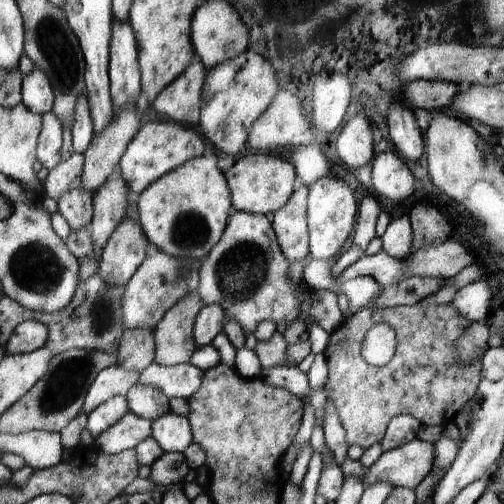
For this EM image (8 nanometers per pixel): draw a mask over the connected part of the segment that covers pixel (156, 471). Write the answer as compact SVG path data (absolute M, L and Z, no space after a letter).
M163 452L150 470L150 480L158 486L170 486L184 481L190 472L184 452Z

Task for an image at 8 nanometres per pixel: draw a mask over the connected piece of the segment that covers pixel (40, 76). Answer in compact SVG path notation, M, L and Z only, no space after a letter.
M34 67L32 72L23 76L20 93L21 102L31 112L43 116L52 111L54 103L52 86L48 82L47 75L40 68Z

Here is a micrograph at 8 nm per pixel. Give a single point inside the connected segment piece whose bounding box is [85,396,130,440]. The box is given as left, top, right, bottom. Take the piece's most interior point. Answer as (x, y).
(106, 415)

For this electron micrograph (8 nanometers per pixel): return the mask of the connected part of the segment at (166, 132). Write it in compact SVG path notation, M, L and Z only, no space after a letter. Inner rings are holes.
M147 121L144 127L128 144L128 151L124 152L120 168L123 170L123 180L128 186L128 190L139 196L143 191L147 191L156 180L161 179L168 172L175 171L176 168L186 164L188 160L200 158L204 152L204 142L200 136L192 130L186 130L184 126L176 122L155 122Z

